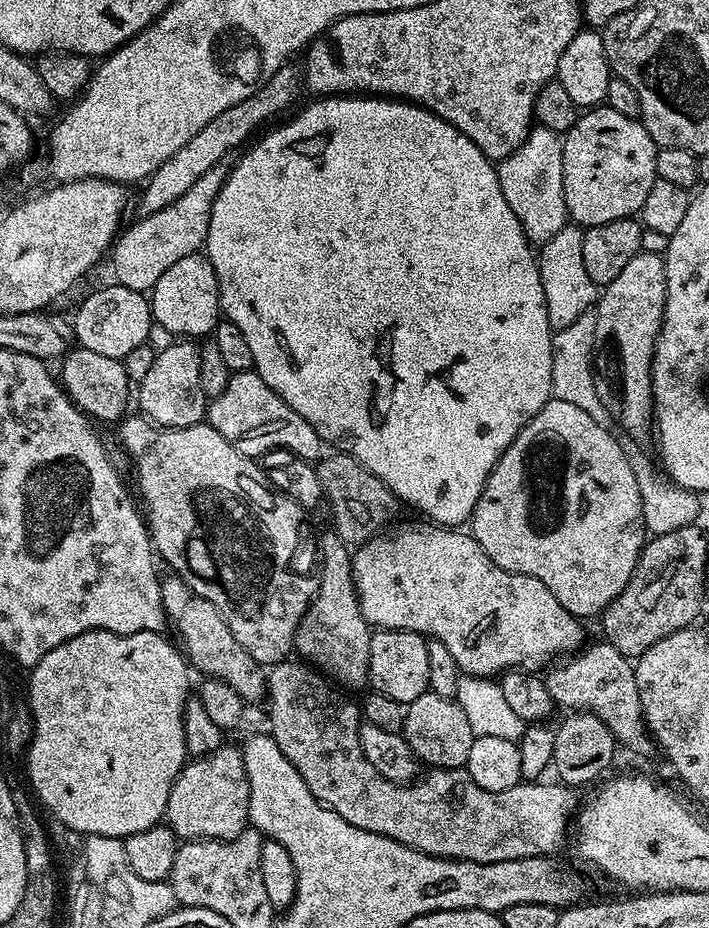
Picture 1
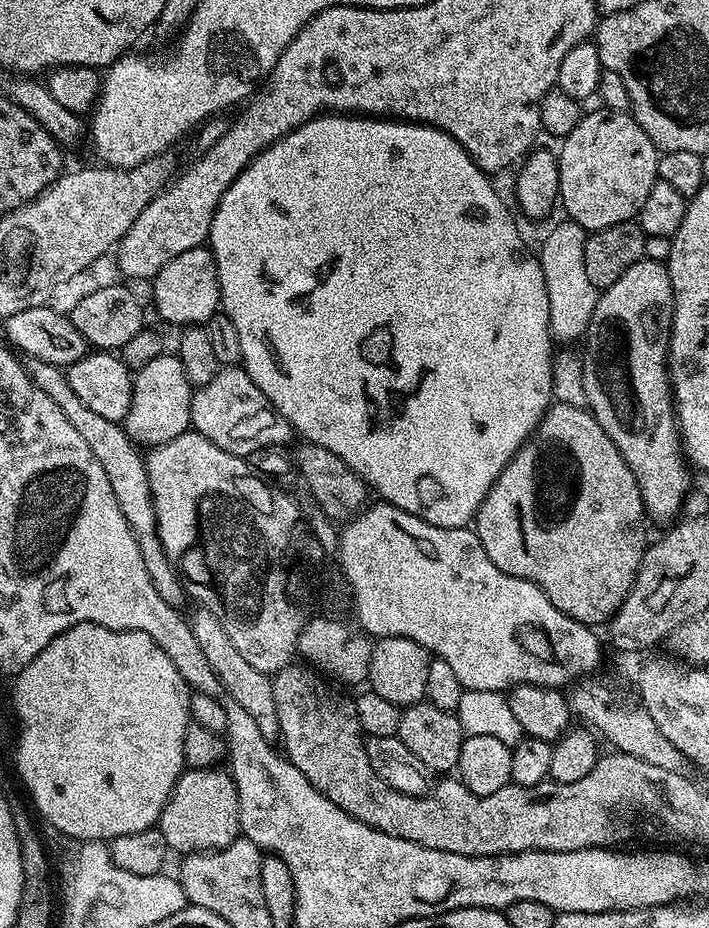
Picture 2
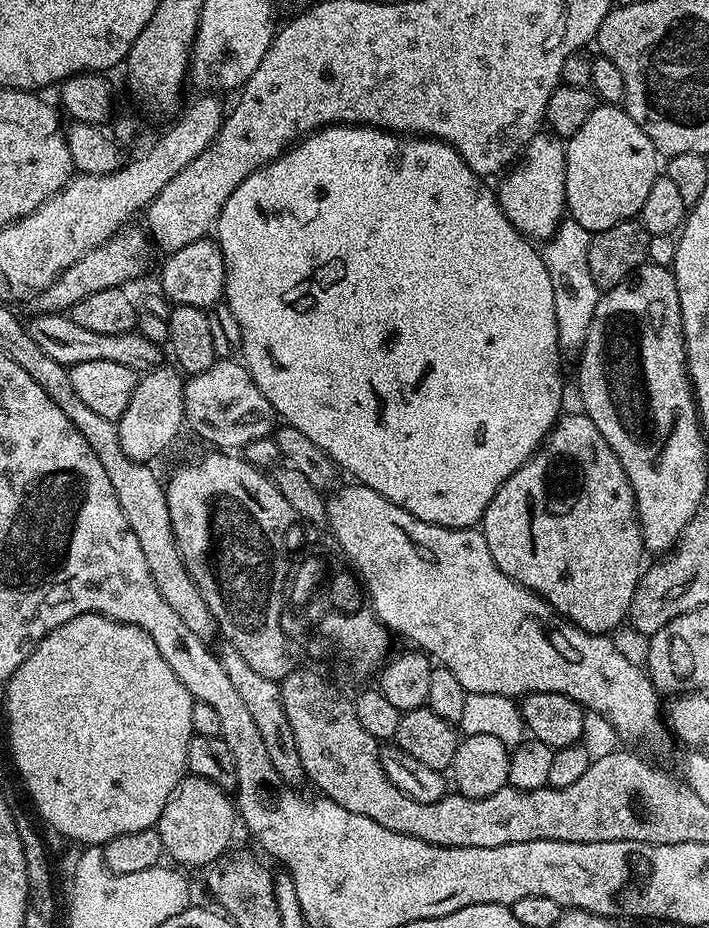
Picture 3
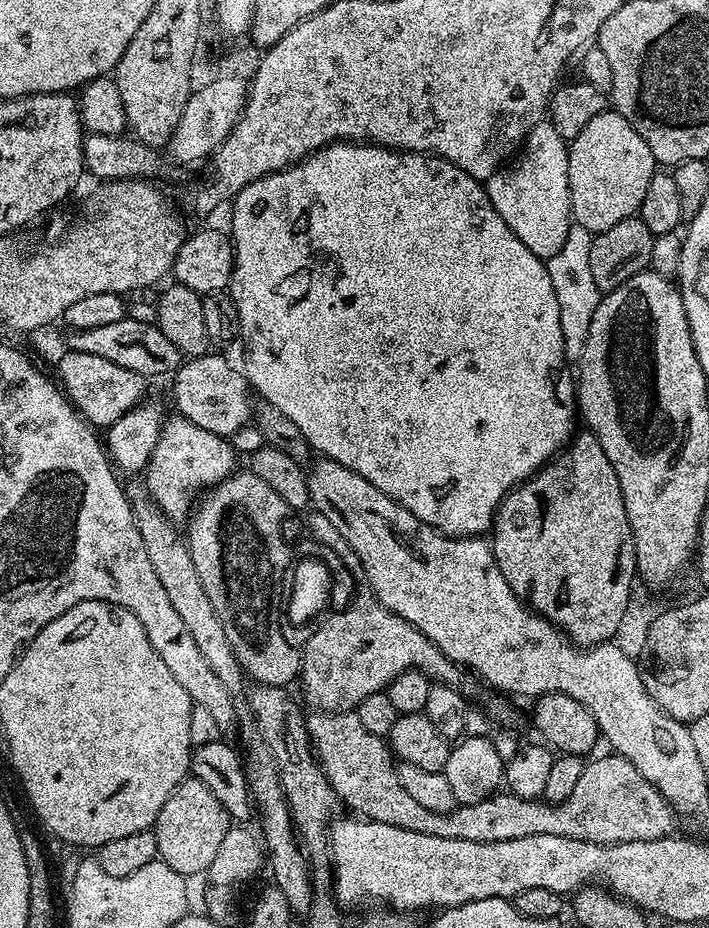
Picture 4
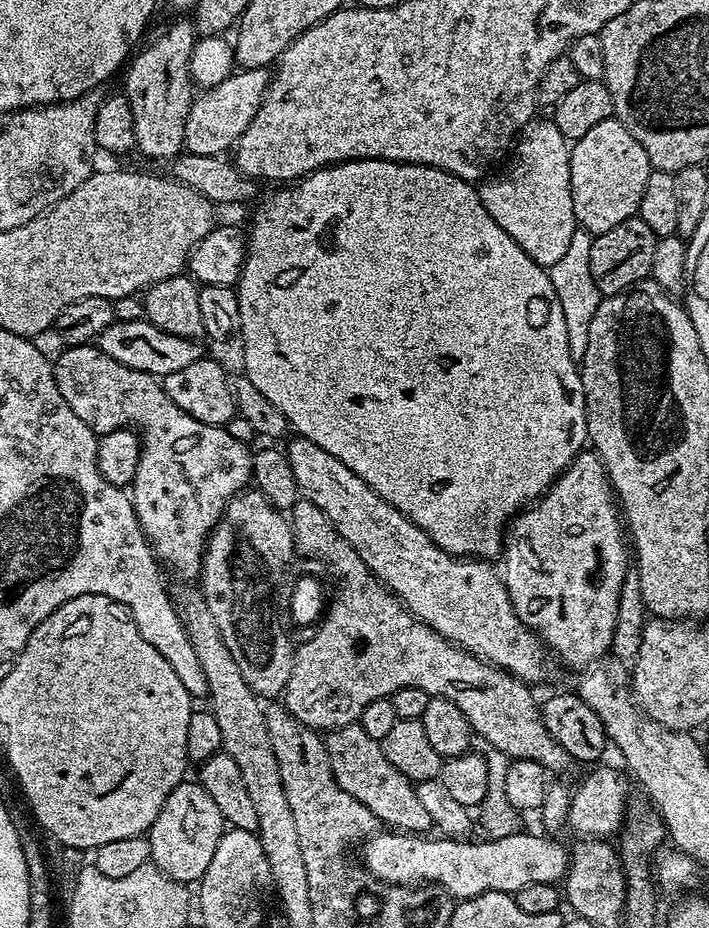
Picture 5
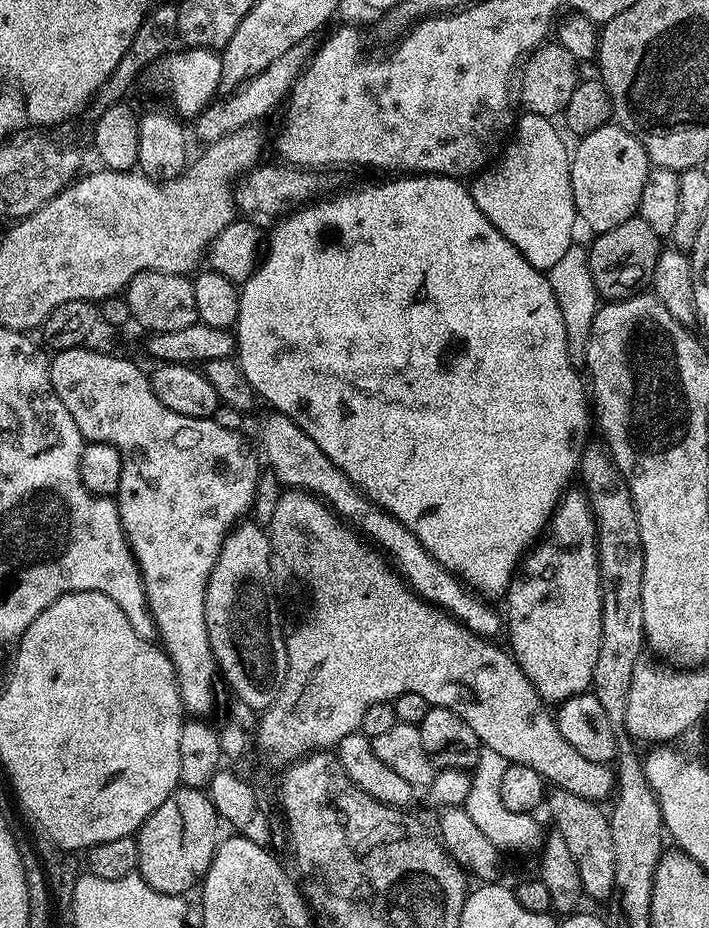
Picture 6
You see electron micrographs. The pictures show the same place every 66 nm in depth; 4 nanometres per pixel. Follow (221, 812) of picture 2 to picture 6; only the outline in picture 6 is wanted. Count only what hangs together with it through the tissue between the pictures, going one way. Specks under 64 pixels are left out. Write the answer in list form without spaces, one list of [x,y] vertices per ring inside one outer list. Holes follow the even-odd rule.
[[[178,786],[135,833],[138,874],[159,892],[171,896],[188,894],[208,873],[208,866],[216,854],[220,828],[222,821],[207,791]]]

